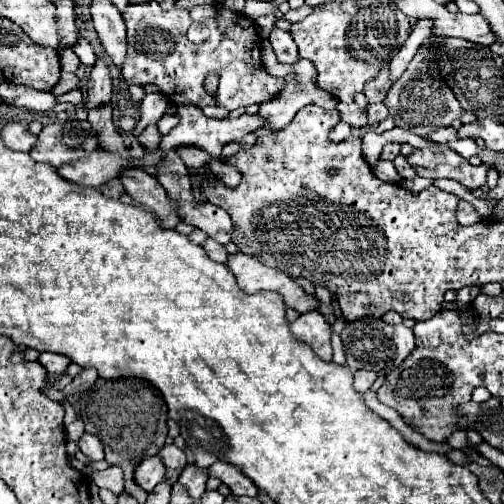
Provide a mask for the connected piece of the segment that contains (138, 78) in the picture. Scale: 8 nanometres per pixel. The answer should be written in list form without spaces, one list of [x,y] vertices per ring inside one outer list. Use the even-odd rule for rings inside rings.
[[[148,1],[142,5],[128,5],[122,17],[128,31],[128,53],[122,65],[122,77],[128,85],[158,85],[172,105],[222,105],[234,111],[272,99],[284,85],[284,79],[268,75],[262,67],[260,39],[254,23],[230,9],[222,9],[222,13],[206,7],[198,7],[196,11],[162,11],[156,1]],[[208,71],[220,73],[216,97],[208,95],[204,89]]]

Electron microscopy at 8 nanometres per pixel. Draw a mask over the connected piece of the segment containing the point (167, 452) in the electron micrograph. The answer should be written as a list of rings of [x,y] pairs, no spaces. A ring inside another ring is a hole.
[[[164,445],[164,447],[160,449],[158,457],[162,457],[162,461],[164,461],[164,465],[166,465],[168,469],[178,469],[178,471],[180,471],[180,469],[184,469],[184,467],[188,465],[184,451],[178,449],[176,445]]]

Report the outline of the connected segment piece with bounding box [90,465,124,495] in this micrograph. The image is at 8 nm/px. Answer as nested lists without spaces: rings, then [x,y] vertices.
[[[112,465],[112,467],[106,469],[106,471],[94,473],[90,479],[92,479],[96,485],[100,485],[100,487],[108,487],[108,489],[114,491],[116,495],[120,495],[120,493],[124,491],[124,475],[122,475],[122,469],[116,467],[116,465]]]

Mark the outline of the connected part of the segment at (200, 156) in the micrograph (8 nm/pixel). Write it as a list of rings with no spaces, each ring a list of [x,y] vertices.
[[[178,149],[182,161],[188,165],[188,167],[202,167],[206,165],[212,157],[208,157],[208,153],[204,153],[202,149]]]

